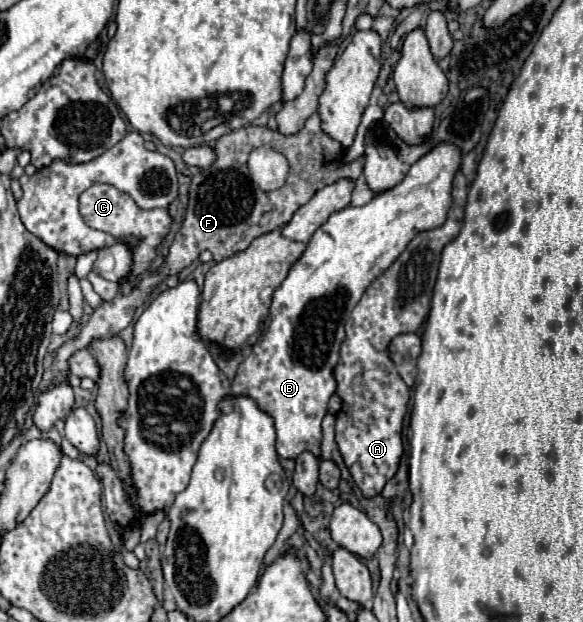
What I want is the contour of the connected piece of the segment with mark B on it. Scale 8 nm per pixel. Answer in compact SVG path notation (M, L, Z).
M436 146L434 150L430 150L430 154L422 156L410 168L406 178L398 186L394 186L394 190L386 190L374 196L366 206L348 206L340 212L334 212L328 222L314 232L306 250L292 264L286 280L274 292L266 330L242 360L238 374L232 380L232 394L252 398L262 412L272 416L278 434L276 452L280 458L296 460L302 452L320 456L320 422L326 416L328 400L336 390L334 366L338 362L340 342L344 338L344 324L370 282L378 278L378 274L382 274L398 258L398 254L402 254L414 234L442 226L450 208L452 176L458 166L460 154L458 150L454 150L454 146Z

